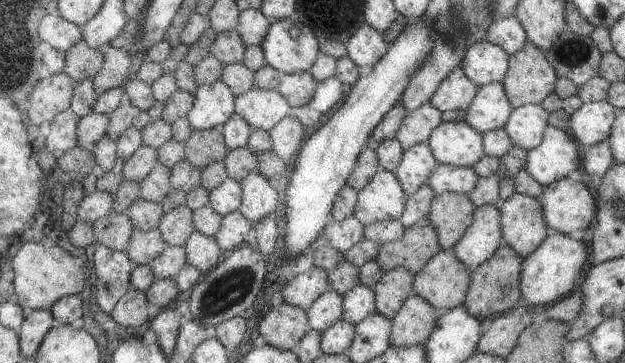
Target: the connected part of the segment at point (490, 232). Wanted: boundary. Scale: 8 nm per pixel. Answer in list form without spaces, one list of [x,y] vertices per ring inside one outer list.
[[[484,204],[475,207],[472,222],[450,252],[469,272],[480,266],[502,244],[500,234],[500,214],[497,204]]]

